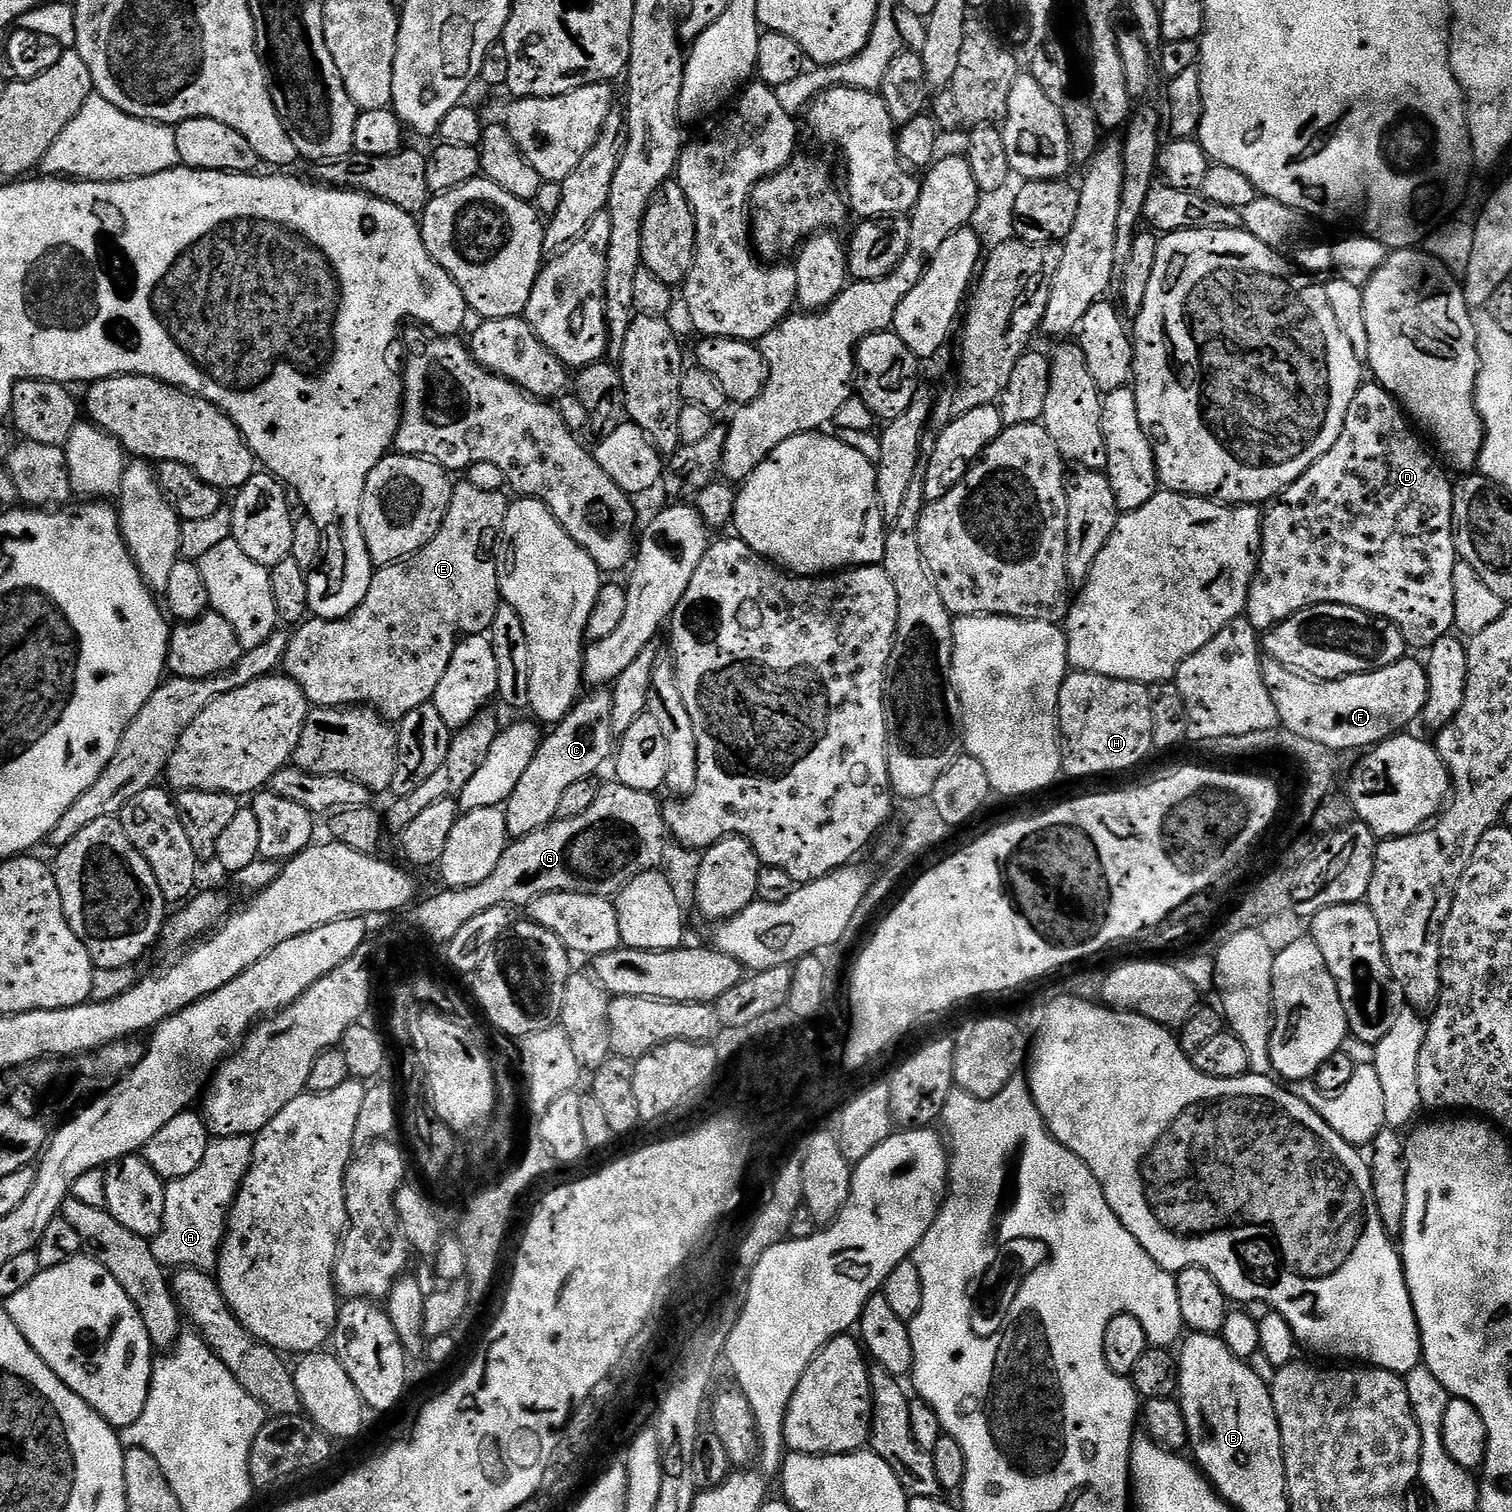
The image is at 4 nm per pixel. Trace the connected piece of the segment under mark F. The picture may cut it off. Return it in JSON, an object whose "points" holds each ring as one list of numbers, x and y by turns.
{"points":[[1405,658,1394,662,1385,668,1379,668,1376,672,1363,672,1357,676,1343,676,1340,680,1317,680,1288,668,1277,660,1269,659,1263,665,1266,690,1270,690,1270,698,1274,702,1274,710,1278,710,1280,724,1286,730,1290,730,1301,736,1322,745,1332,754,1345,754,1351,748,1368,750,1373,746,1387,740,1389,736,1399,733,1412,719,1419,717,1426,706,1426,694,1428,693,1428,669,1411,658]]}

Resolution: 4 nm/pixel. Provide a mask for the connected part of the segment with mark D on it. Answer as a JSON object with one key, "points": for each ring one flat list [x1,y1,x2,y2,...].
{"points":[[1375,382,1361,383,1354,402,1350,402,1350,410,1346,410,1346,422,1342,434,1338,434,1338,442,1334,442,1334,446,1330,446,1330,450,1326,450,1322,458,1315,460,1289,488,1280,493,1269,512,1263,513,1260,525,1260,559,1256,561,1256,573,1248,595,1247,619,1252,619,1256,624,1264,624,1263,626,1275,626,1298,614,1298,610,1306,610,1315,604,1341,604,1369,612,1372,616,1381,616,1391,624,1396,624,1404,635,1405,645,1409,649,1421,650,1431,648,1434,642,1438,642,1438,638,1453,631,1454,566,1458,563,1456,537,1452,527,1454,484,1451,479,1448,481,1447,474,1440,469,1441,461,1424,449,1423,442,1412,433,1411,427,1413,428,1413,425,1409,417,1392,393]]}

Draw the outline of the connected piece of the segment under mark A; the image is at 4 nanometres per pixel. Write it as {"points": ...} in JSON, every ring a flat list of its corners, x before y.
{"points":[[221,1136,213,1139,194,1174,167,1181,164,1228,151,1241,152,1253,160,1264,176,1264,180,1268,215,1273,220,1263,220,1246,228,1210,236,1201,236,1191,248,1173,253,1143,253,1137,250,1136]]}

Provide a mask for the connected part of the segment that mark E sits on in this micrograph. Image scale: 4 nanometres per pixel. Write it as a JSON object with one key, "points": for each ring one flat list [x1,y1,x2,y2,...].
{"points":[[467,482,457,483,452,489,452,497,450,498,450,506,446,510,446,518,442,522,438,534,434,534,434,538,426,547,418,549,414,555,409,556,406,560,377,567,372,573,370,590,366,594,366,598,362,598,360,605,349,616,343,616,341,620,308,618,289,635,282,672,283,675,287,676,289,680,293,680,300,687,302,694,308,699,309,705,317,708,367,706,376,709,385,720,398,722,406,714,410,714,410,710,418,710,418,706,431,701,434,690,438,690,438,682,442,682,442,674,446,674,446,666,450,666,450,658,456,649,458,637,461,634,487,633,494,622,494,610,498,610,498,606,502,603,496,561,498,559,500,532,504,529,510,503,509,497,506,498,504,495,503,491,478,490,478,486,470,486]]}

